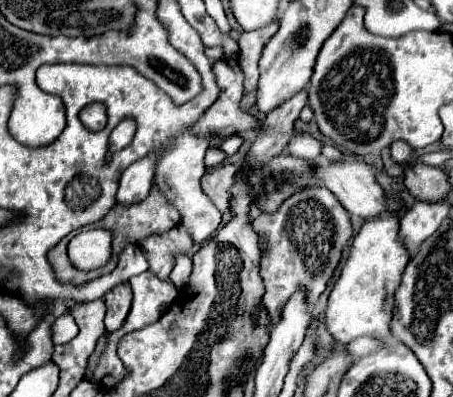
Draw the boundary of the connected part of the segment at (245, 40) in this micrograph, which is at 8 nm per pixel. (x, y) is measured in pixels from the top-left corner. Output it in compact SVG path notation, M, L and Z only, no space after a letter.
M273 22L265 28L259 28L255 32L245 32L239 36L239 54L241 54L241 70L245 74L245 92L251 92L257 88L259 82L259 58L263 52L263 46L271 40L271 36L279 30L279 24Z

